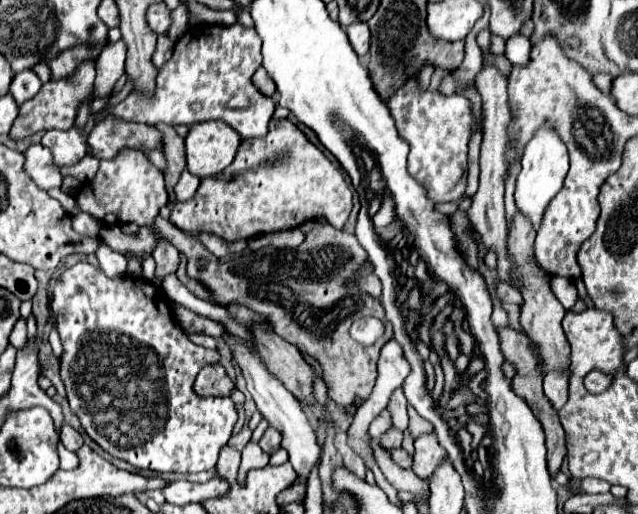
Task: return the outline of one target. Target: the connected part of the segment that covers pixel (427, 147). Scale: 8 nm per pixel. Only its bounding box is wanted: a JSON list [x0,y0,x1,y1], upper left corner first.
[387,76,475,202]

